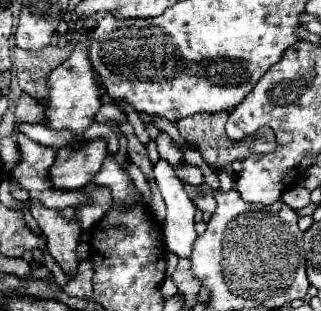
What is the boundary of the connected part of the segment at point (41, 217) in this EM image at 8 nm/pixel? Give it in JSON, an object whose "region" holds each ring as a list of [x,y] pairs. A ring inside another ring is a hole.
{"region":[[[30,201],[30,213],[48,239],[48,253],[52,259],[62,267],[64,273],[74,277],[80,263],[76,253],[82,233],[80,223],[64,219],[58,209],[46,209],[40,201]]]}

